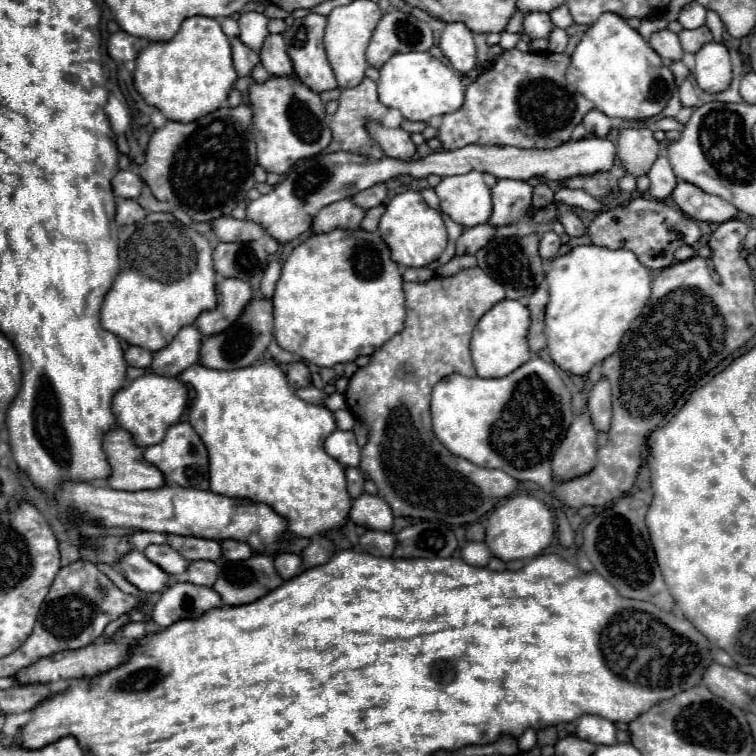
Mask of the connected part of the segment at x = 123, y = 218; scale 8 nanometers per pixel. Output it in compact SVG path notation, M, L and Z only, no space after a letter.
M119 199L117 201L117 223L129 225L137 223L147 215L147 211L135 199Z

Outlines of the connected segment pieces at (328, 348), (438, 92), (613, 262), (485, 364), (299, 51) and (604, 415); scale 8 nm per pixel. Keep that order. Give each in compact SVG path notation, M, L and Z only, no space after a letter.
M333 229L329 233L313 233L285 259L283 273L273 293L275 339L279 329L279 345L299 355L303 361L319 367L333 367L337 363L355 361L359 355L371 355L403 329L403 321L405 295L401 269L391 259L389 247L377 231Z
M429 52L395 53L379 73L379 101L387 107L399 109L401 115L409 121L429 121L435 115L457 111L463 105L465 87L461 83L461 73L447 67Z
M579 245L569 253L559 255L551 261L551 271L547 273L549 283L549 303L545 311L545 335L551 359L567 373L587 375L595 363L601 363L619 347L621 337L629 329L631 321L645 307L651 293L649 269L639 263L639 259L627 249L607 249L597 245Z
M511 299L499 301L479 319L471 337L471 357L479 377L505 377L531 359L531 351L527 347L529 323L531 317L527 315L525 303Z
M309 13L301 19L295 19L295 23L291 27L285 29L283 37L285 37L285 43L287 43L287 53L293 61L293 69L295 69L295 75L307 85L311 87L313 91L321 93L321 91L327 91L327 89L335 89L337 87L337 81L335 81L335 75L333 75L333 69L325 57L325 49L323 49L323 33L325 33L325 25L327 25L327 17L319 15L319 13Z
M601 377L587 399L587 409L591 411L597 431L609 431L611 425L611 385L607 377Z

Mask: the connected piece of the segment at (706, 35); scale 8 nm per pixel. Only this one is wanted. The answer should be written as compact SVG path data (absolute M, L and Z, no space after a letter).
M703 25L703 27L699 27L699 29L693 29L693 31L687 31L687 29L683 29L681 33L679 33L679 41L681 41L681 47L683 47L683 51L687 51L687 53L697 53L705 43L709 43L713 37L711 37L711 31Z

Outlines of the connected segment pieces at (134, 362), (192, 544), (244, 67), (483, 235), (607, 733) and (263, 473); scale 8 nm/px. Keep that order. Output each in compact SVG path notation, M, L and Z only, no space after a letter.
M129 347L125 351L125 361L131 367L141 367L141 369L149 369L151 361L153 361L153 353L143 349L143 347Z
M169 535L169 545L175 547L189 561L197 561L197 559L217 561L221 557L221 545L217 541L213 541L213 539Z
M239 37L231 39L231 49L233 49L233 67L235 71L245 77L245 75L251 75L251 69L255 67L255 63L259 63L259 53L255 53L253 49L249 49L247 45L243 45L239 41Z
M489 223L465 229L457 239L457 255L467 255L467 253L475 255L481 247L485 247L493 239L493 235L495 235L495 227Z
M583 715L577 721L577 737L587 739L595 745L615 745L617 729L613 721L607 721L599 715Z
M267 359L241 369L209 369L201 363L181 373L183 383L195 389L195 403L189 409L189 423L203 439L209 451L211 491L231 497L247 497L267 503L291 523L293 537L311 537L315 533L337 529L345 523L351 509L345 469L325 453L323 443L335 431L333 413L327 407L311 405L295 395L277 361Z

